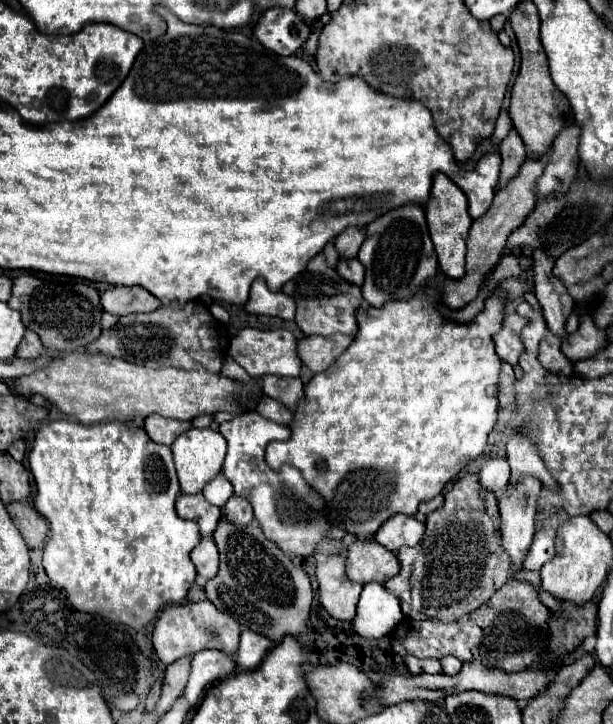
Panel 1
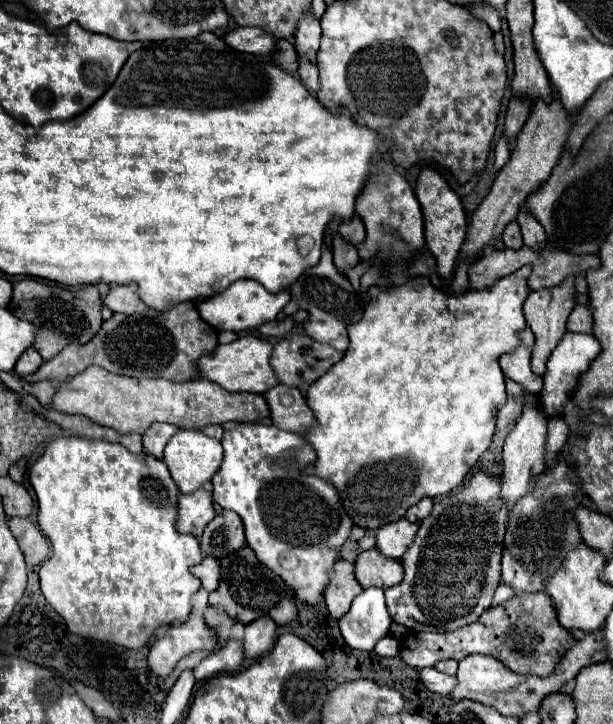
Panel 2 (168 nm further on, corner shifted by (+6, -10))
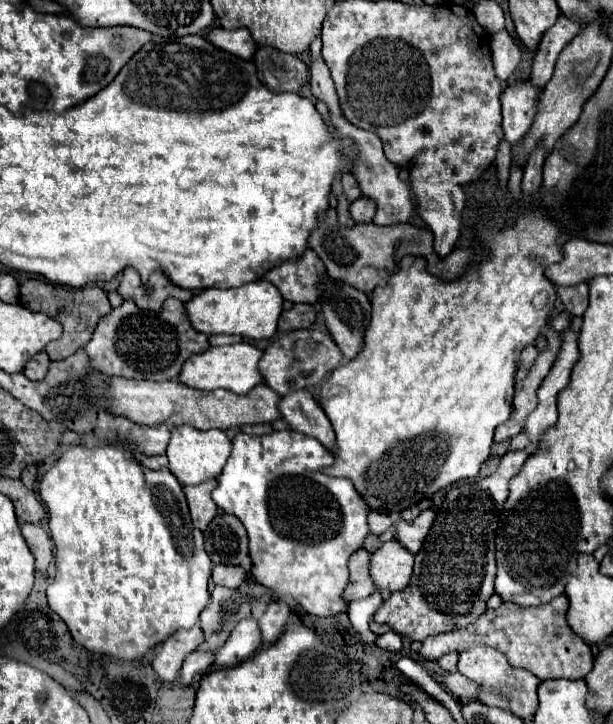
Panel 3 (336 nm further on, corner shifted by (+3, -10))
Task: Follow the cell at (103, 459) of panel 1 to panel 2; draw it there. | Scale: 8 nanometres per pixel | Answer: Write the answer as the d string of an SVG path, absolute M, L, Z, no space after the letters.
M58 436L52 442L48 442L42 456L30 466L28 480L30 480L30 484L36 492L36 500L38 500L38 524L40 524L42 532L48 536L48 540L52 544L52 556L48 560L44 560L42 566L40 566L42 594L46 596L48 604L64 618L64 622L68 624L68 628L74 634L94 638L94 640L102 640L102 642L112 642L112 644L118 644L118 646L124 646L124 648L142 648L158 626L172 624L172 622L184 622L188 618L188 614L190 614L190 596L194 592L198 592L198 588L200 588L198 578L190 574L190 566L198 564L202 560L202 554L200 554L200 544L194 536L180 534L174 528L180 490L174 484L174 480L170 478L168 466L162 460L154 458L148 452L132 454L122 444L112 444L112 442L106 442L106 440L90 440L90 438L78 438L78 436Z

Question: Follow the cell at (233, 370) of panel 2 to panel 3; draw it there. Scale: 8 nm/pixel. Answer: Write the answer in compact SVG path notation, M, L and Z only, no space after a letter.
M239 342L239 344L231 344L231 346L217 346L217 348L209 348L197 356L191 356L181 370L179 382L191 388L199 388L199 390L215 390L215 388L227 388L235 394L247 394L251 388L255 388L257 384L263 382L259 370L257 370L257 362L263 356L263 350L255 348L249 342Z

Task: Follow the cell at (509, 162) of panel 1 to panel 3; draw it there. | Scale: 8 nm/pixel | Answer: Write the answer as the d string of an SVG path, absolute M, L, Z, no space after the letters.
M559 14L557 22L541 38L541 44L533 62L533 72L531 72L533 84L545 86L549 82L549 78L553 76L553 68L559 52L573 40L573 36L579 34L579 30L581 30L579 20Z

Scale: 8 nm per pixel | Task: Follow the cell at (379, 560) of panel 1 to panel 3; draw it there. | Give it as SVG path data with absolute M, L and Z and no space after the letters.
M397 540L385 542L371 556L371 576L381 590L405 590L413 572L413 554Z

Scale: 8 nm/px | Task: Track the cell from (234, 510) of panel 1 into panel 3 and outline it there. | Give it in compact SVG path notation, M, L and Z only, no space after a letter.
M231 514L215 516L215 520L205 528L205 550L215 564L251 566L245 526Z

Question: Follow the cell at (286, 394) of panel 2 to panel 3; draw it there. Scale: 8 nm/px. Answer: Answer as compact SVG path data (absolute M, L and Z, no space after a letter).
M295 390L287 396L283 396L279 402L279 410L281 410L285 422L293 430L317 438L327 450L333 452L333 446L335 446L333 426L331 426L329 418L325 416L323 408L311 396L311 392Z

